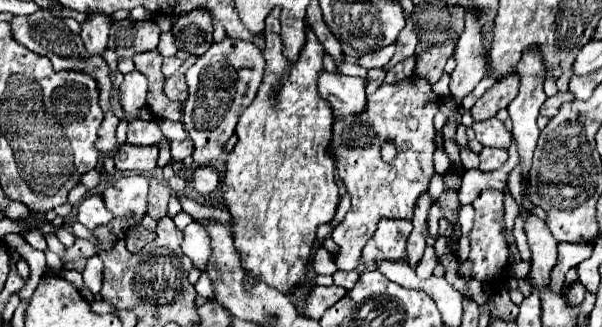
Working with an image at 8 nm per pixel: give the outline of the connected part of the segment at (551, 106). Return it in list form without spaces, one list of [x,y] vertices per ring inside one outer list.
[[[558,91],[554,97],[548,97],[548,99],[544,101],[544,105],[540,107],[540,115],[544,115],[544,117],[554,117],[554,115],[558,113],[560,105],[566,103],[566,101],[574,101],[574,95],[572,95],[570,91],[566,91],[566,93],[560,93],[560,91]]]

